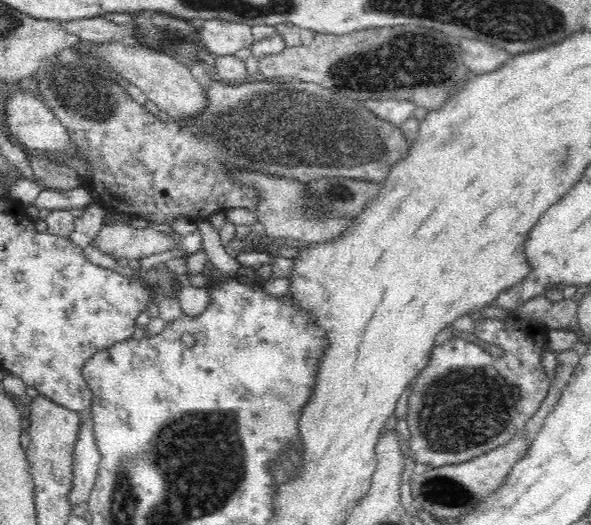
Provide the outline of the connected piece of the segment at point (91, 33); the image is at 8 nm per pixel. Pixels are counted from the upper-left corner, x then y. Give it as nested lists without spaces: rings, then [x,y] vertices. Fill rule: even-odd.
[[[103,16],[68,20],[62,23],[62,26],[68,33],[77,35],[79,40],[94,43],[131,42],[132,39],[135,39],[131,24],[114,24]]]

